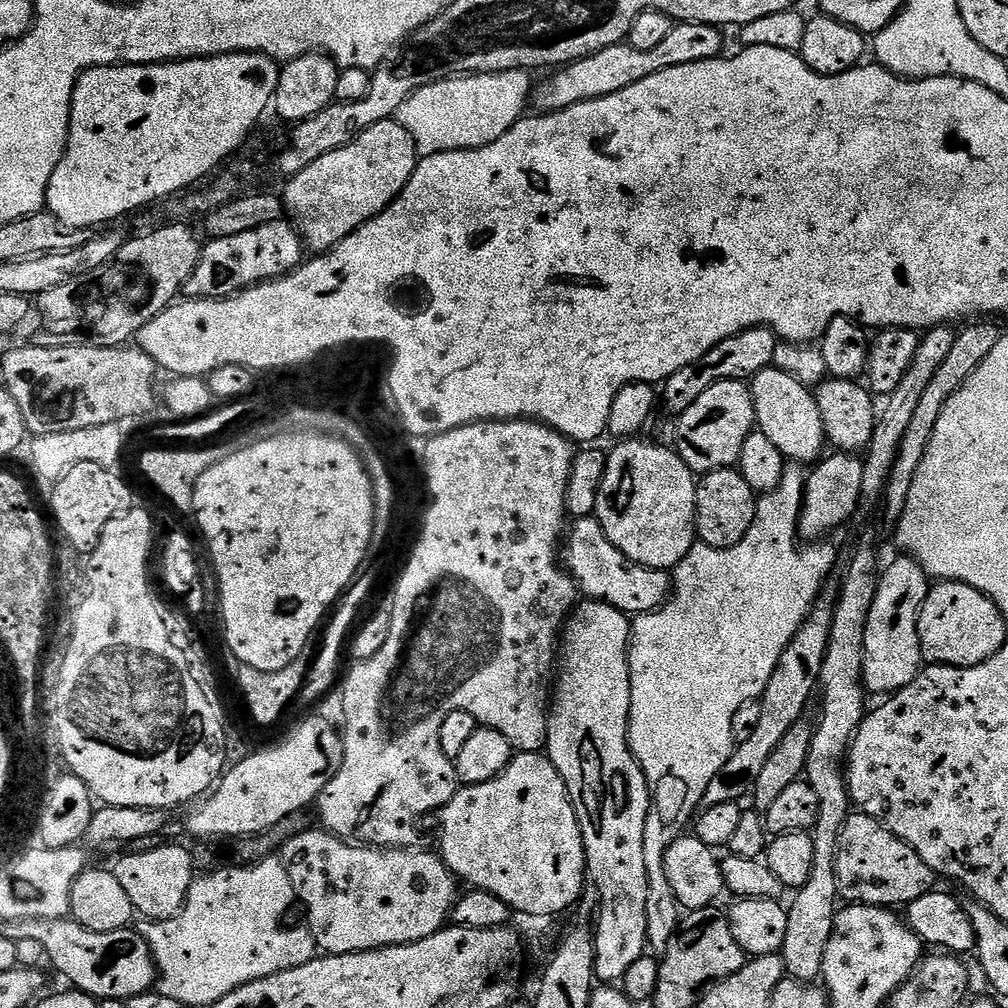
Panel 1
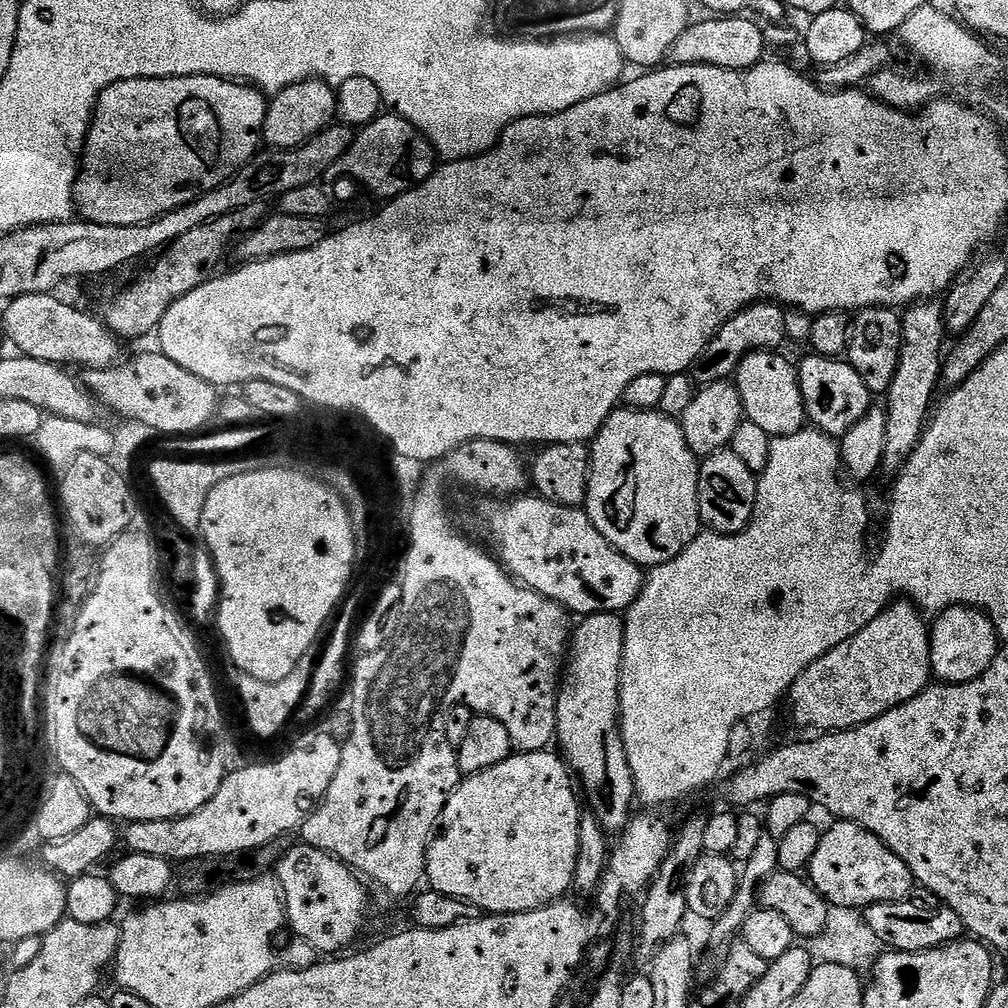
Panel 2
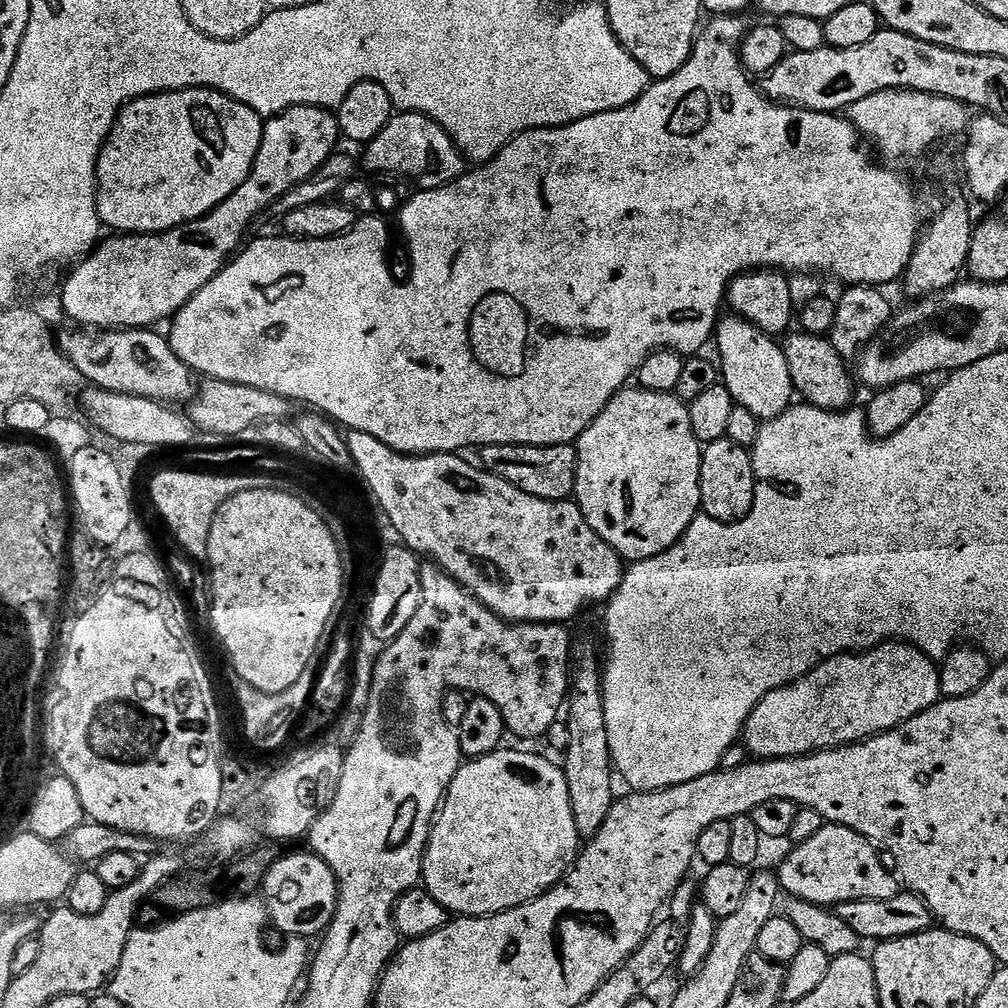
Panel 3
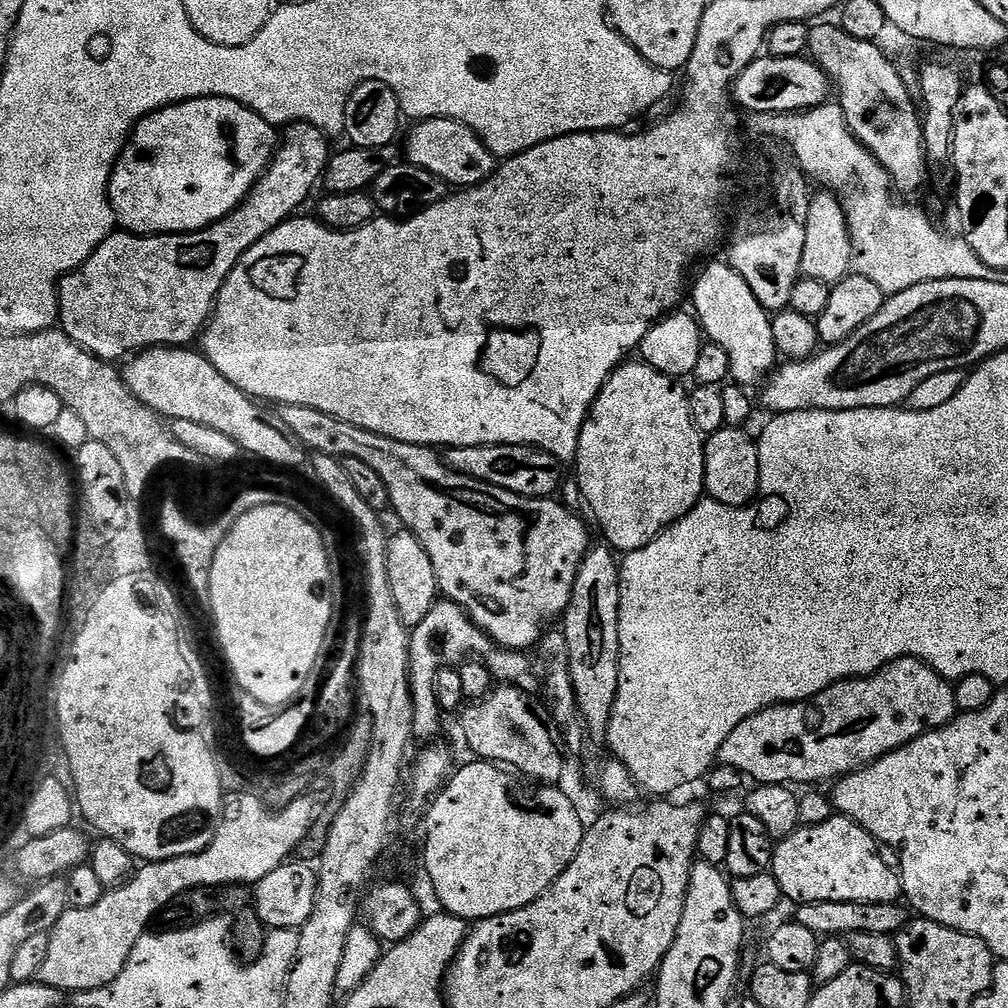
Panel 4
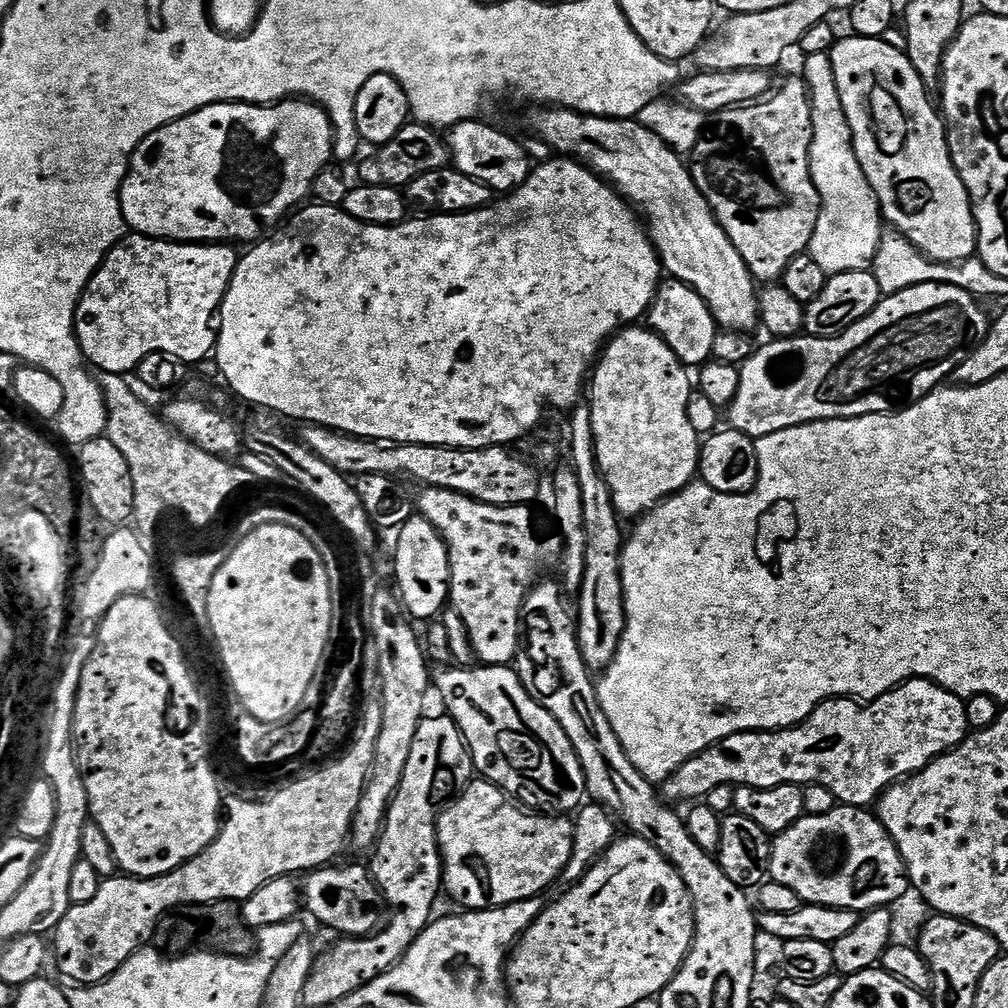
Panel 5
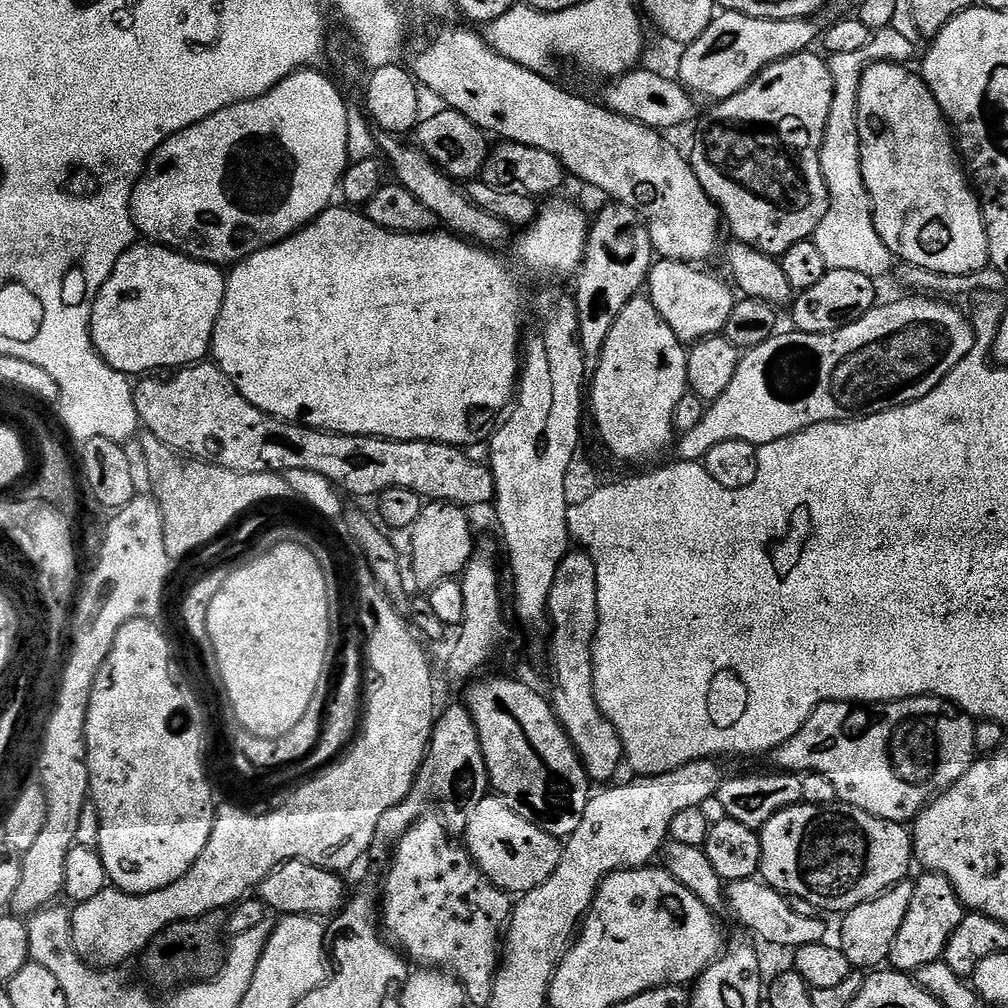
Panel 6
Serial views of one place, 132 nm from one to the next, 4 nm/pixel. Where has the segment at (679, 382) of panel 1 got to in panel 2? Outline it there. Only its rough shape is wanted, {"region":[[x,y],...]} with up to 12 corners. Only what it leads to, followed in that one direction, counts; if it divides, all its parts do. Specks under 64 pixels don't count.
{"region":[[751,304],[710,338],[693,384],[735,377],[751,352],[783,349],[785,309]]}

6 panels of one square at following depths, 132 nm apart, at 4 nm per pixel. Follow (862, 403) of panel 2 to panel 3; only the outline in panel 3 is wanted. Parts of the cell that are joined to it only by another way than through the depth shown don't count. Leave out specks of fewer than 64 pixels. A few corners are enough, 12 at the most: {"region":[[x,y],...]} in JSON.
{"region":[[828,336],[783,341],[792,387],[811,407],[842,412],[854,376]]}

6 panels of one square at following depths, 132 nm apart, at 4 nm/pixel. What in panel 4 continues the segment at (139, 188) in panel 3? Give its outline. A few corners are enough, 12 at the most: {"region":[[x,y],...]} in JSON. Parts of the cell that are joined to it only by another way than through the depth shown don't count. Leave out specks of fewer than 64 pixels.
{"region":[[224,96],[145,116],[108,200],[125,232],[196,232],[267,172],[277,129]]}

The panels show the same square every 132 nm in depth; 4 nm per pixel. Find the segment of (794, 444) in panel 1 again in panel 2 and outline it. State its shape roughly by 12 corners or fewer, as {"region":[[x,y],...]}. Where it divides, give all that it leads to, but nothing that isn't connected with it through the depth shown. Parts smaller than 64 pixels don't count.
{"region":[[751,352],[734,383],[747,420],[773,438],[806,424],[797,365]]}

